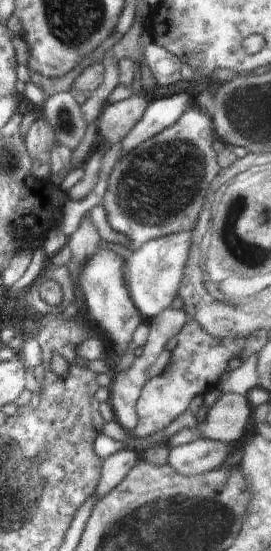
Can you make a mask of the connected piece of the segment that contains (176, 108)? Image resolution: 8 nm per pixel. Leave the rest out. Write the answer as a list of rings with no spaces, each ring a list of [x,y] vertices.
[[[186,93],[167,96],[166,98],[161,98],[161,100],[150,97],[149,104],[145,108],[141,119],[121,140],[122,154],[128,154],[145,140],[175,124],[184,114],[189,102],[191,102],[191,95]]]

